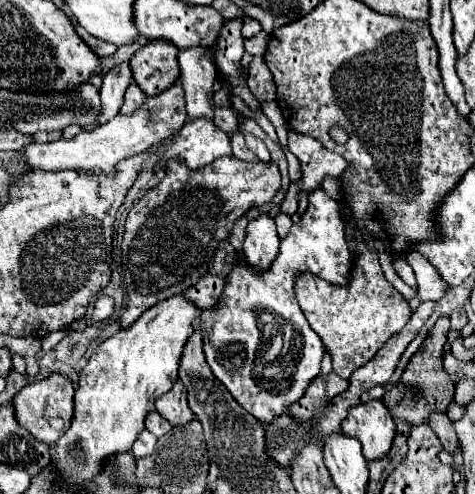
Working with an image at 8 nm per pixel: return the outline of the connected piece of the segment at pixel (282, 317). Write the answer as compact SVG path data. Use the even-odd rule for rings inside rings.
M316 189L308 197L308 209L300 217L300 223L292 225L290 233L280 241L280 253L272 263L270 271L258 275L252 273L244 261L238 261L238 265L226 279L226 287L218 305L214 305L214 309L202 311L200 331L204 335L204 353L212 373L232 393L232 397L258 421L274 421L290 405L294 405L302 397L302 393L306 393L310 381L320 373L320 361L326 351L322 339L312 331L294 297L296 277L300 273L312 273L332 285L346 285L350 269L352 255L344 237L344 221L340 217L340 207L322 189Z

